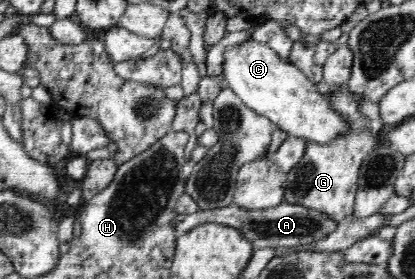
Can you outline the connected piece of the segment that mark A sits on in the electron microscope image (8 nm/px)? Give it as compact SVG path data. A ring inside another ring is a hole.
M285 201L275 207L259 210L243 209L237 205L219 208L206 211L199 210L188 215L176 213L176 217L172 220L176 238L191 232L191 229L199 225L215 223L239 230L243 237L252 243L254 249L261 249L261 247L293 247L319 241L319 239L323 239L339 227L339 224L333 218L329 218L325 212L321 214L309 209L309 207L291 205Z

